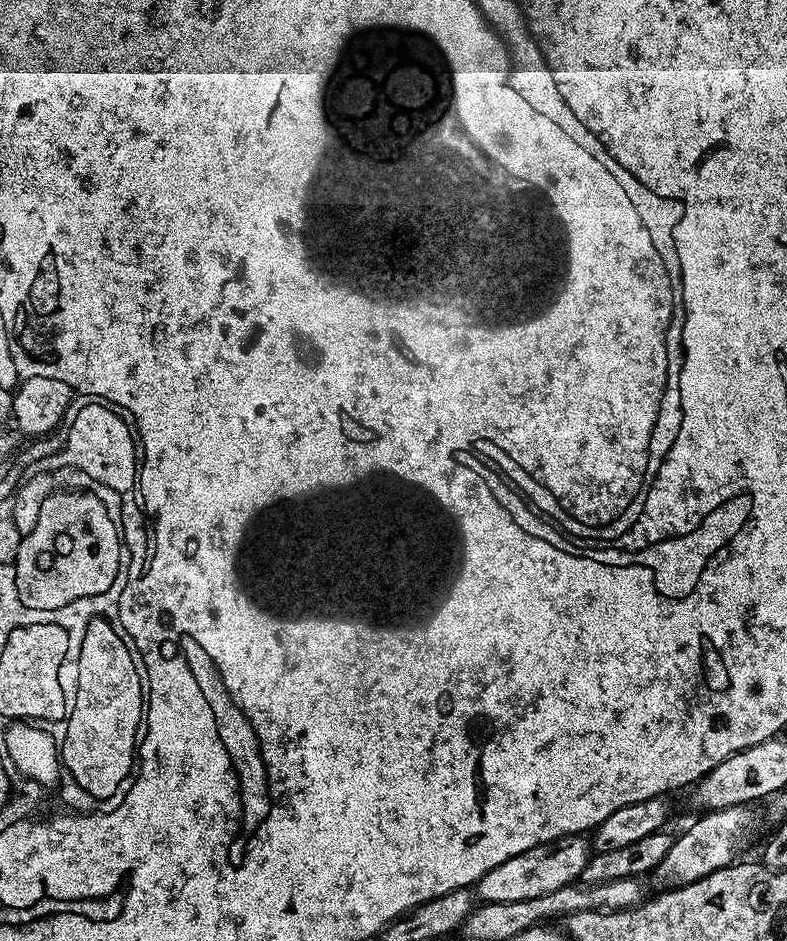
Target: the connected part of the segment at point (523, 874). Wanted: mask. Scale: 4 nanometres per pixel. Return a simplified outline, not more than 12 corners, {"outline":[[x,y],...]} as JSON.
{"outline":[[583,835],[534,846],[494,866],[483,903],[526,902],[580,880]]}

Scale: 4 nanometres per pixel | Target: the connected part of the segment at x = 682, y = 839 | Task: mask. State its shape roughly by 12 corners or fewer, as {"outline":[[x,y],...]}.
{"outline":[[755,807],[700,814],[650,874],[681,888],[733,863]]}

